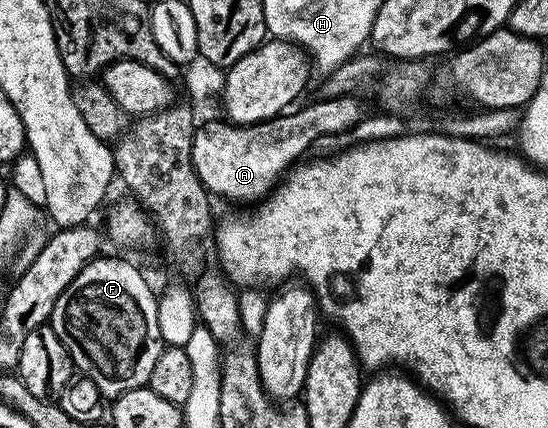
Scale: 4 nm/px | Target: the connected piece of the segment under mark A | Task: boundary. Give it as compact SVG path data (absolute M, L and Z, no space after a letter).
M354 95L318 99L307 109L295 108L255 125L236 125L226 119L206 121L203 125L201 122L192 139L192 167L198 182L215 198L227 197L230 201L249 203L261 201L291 166L310 153L314 139L325 133L344 132L363 119L364 111L358 99Z

